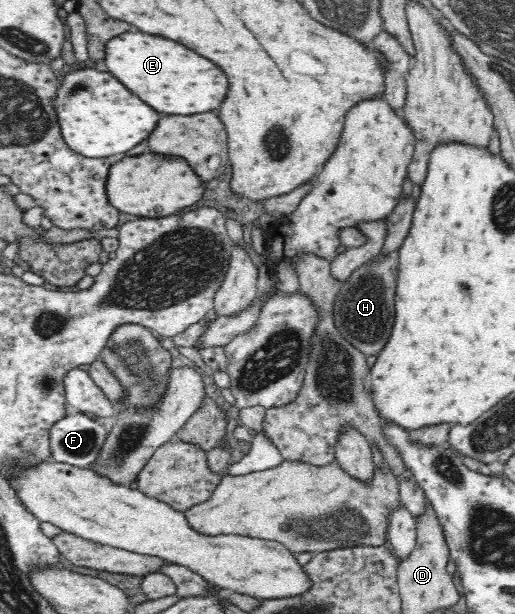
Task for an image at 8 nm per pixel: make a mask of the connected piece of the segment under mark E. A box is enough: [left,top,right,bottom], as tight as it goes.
[106,33,228,115]

